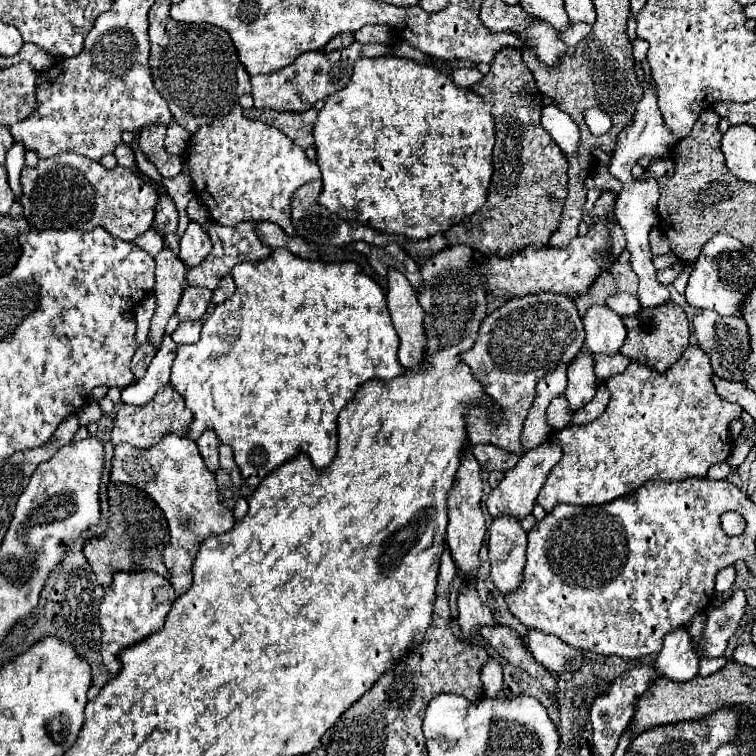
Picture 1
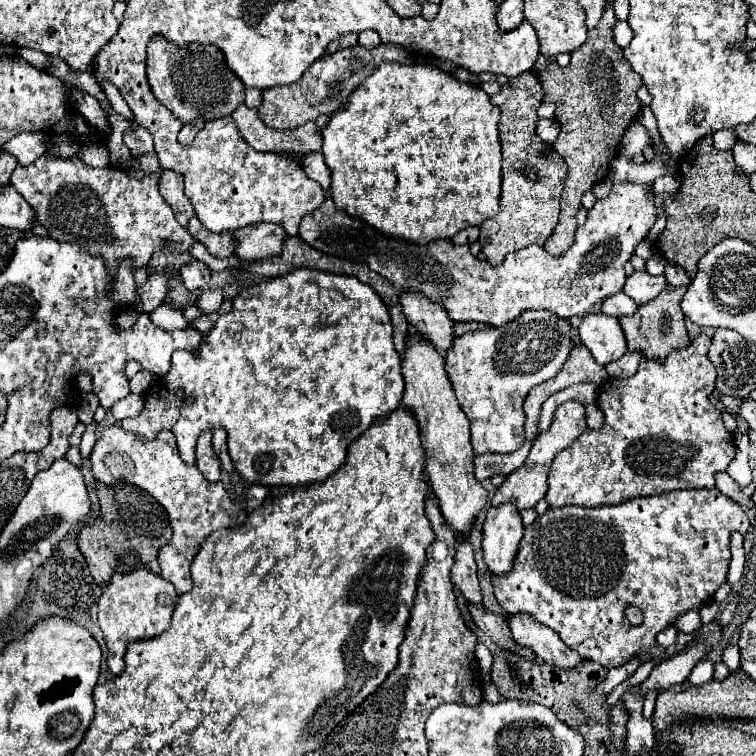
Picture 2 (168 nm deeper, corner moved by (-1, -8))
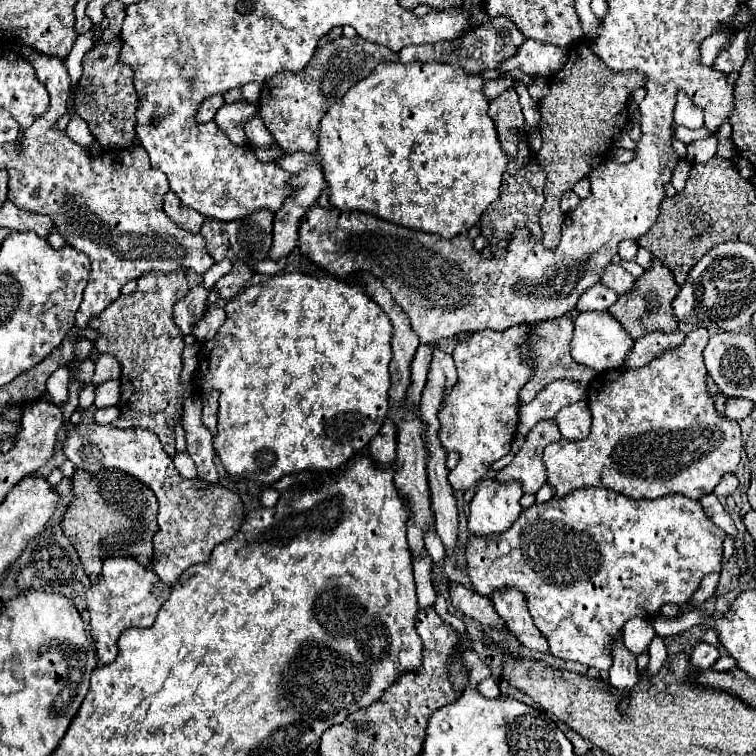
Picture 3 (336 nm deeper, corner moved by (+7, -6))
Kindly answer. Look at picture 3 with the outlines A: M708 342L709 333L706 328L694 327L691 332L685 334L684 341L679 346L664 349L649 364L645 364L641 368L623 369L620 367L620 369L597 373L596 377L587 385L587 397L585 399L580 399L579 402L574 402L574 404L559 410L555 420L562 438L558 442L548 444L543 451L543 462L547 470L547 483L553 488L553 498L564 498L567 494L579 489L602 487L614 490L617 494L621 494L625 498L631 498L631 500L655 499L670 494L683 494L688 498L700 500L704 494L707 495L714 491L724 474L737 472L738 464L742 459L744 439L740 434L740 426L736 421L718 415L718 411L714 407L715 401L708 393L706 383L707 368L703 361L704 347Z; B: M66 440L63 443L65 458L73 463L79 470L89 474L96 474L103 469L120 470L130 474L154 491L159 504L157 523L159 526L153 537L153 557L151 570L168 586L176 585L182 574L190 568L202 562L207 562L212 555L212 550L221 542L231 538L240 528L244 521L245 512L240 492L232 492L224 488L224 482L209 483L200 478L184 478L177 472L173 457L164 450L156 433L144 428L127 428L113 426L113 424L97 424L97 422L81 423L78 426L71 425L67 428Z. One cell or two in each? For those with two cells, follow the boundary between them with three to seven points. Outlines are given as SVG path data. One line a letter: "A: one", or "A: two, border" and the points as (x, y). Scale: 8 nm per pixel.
A: two, border (586, 398), (591, 414), (589, 433), (580, 439), (562, 438)
B: one

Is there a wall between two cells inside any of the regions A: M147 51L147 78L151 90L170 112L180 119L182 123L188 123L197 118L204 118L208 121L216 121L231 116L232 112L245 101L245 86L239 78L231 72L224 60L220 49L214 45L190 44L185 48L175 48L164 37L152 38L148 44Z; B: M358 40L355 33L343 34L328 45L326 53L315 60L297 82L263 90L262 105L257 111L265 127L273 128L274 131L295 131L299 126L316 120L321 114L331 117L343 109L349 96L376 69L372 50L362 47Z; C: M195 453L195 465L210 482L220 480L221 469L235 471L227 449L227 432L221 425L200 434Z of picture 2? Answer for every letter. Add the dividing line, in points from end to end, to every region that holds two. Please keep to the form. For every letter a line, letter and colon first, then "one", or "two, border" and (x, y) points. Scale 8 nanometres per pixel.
A: one
B: two, border (357, 43), (332, 53), (326, 53)
C: two, border (211, 431), (211, 445), (221, 468)

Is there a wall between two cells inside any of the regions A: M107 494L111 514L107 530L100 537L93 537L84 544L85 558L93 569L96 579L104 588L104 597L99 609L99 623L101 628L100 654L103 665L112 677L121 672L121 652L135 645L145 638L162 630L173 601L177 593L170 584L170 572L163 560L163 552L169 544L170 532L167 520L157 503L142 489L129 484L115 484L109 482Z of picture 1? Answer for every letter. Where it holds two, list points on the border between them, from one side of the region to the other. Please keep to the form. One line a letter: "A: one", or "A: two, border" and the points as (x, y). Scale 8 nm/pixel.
A: two, border (169, 580), (151, 569), (136, 571), (119, 570), (112, 577), (110, 584), (104, 589)

